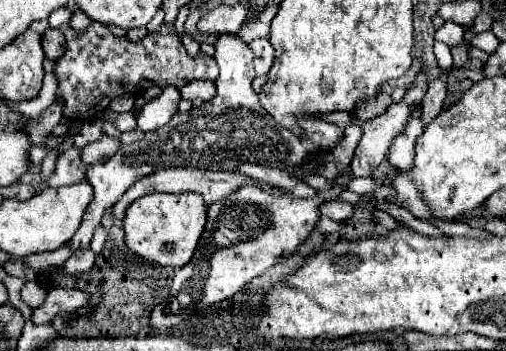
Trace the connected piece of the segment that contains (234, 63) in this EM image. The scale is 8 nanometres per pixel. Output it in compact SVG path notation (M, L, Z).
M220 35L214 43L214 59L220 67L216 79L218 93L214 99L202 103L200 107L190 109L188 113L176 113L172 121L156 131L148 131L138 143L122 145L114 157L106 163L96 163L88 167L88 181L94 187L92 205L88 205L86 215L82 217L80 229L70 239L72 253L76 249L86 249L90 245L94 227L100 225L102 215L110 209L128 187L132 187L140 177L150 175L158 169L168 167L196 167L196 169L216 169L216 171L234 171L240 165L262 165L266 169L284 169L290 171L296 165L302 165L322 153L330 153L338 141L344 139L344 131L320 121L300 121L308 137L296 137L288 133L282 125L276 125L274 117L258 103L258 95L252 91L252 79L256 77L252 67L252 51L238 35Z

